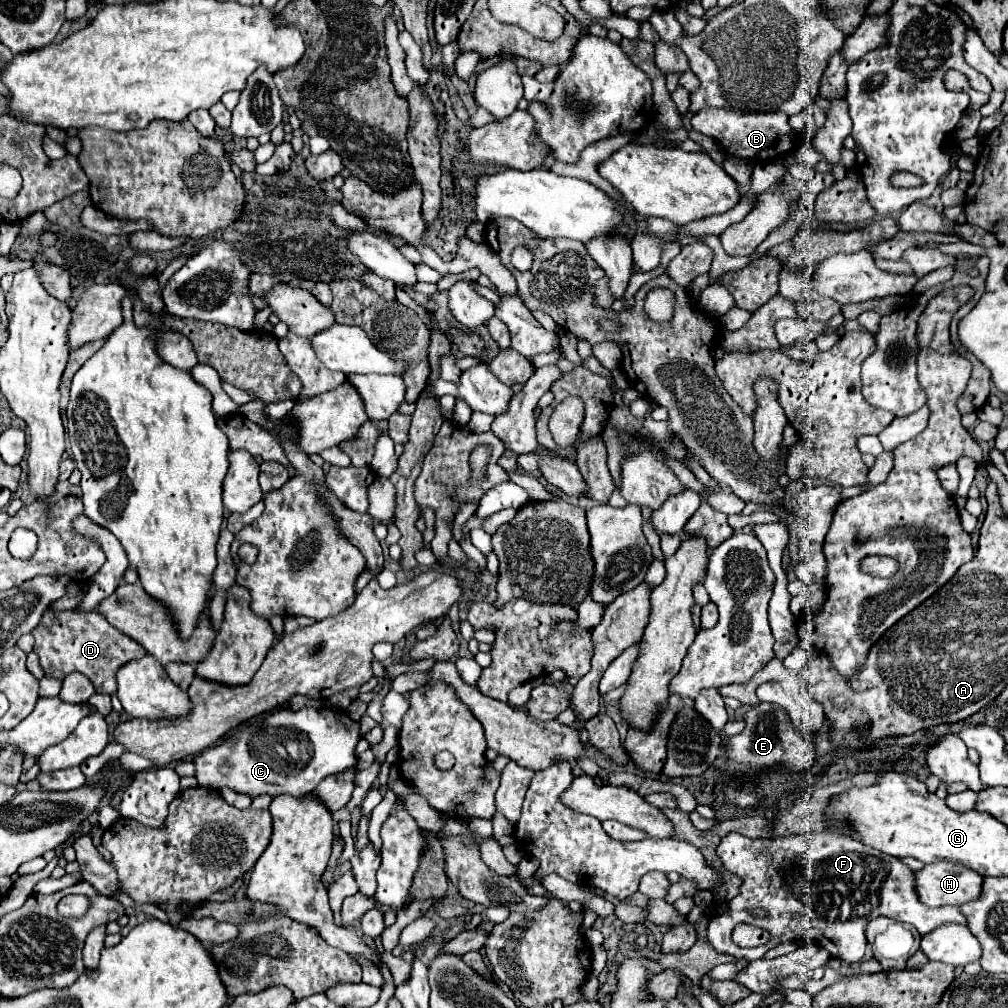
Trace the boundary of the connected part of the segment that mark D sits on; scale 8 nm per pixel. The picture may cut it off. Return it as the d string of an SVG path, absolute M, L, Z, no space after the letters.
M47 608L39 626L31 634L35 636L33 652L39 656L39 664L47 676L63 680L71 672L81 672L101 694L115 694L115 672L129 660L143 658L147 654L139 642L115 630L97 610L55 612Z

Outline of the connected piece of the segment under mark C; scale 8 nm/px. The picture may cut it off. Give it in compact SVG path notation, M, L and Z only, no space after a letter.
M303 708L299 712L291 710L277 710L273 714L267 714L265 718L259 716L255 722L249 722L243 730L237 730L231 738L227 738L223 744L213 746L193 758L195 764L195 778L199 786L205 788L231 788L239 794L247 796L281 796L289 794L293 798L303 798L315 790L315 786L327 778L329 774L339 774L349 768L357 766L355 746L359 742L359 724L353 722L345 712L331 710L331 708Z

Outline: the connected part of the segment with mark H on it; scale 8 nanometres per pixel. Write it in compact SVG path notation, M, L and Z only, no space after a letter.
M937 862L917 872L917 894L923 904L963 906L981 896L983 878L957 862Z

